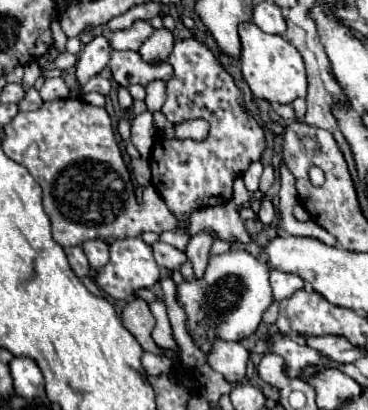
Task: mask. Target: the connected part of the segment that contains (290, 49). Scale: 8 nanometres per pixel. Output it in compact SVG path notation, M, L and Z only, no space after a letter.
M255 23L239 25L241 37L241 71L255 97L269 103L293 103L297 97L307 95L305 65L299 51L281 35L269 35Z

